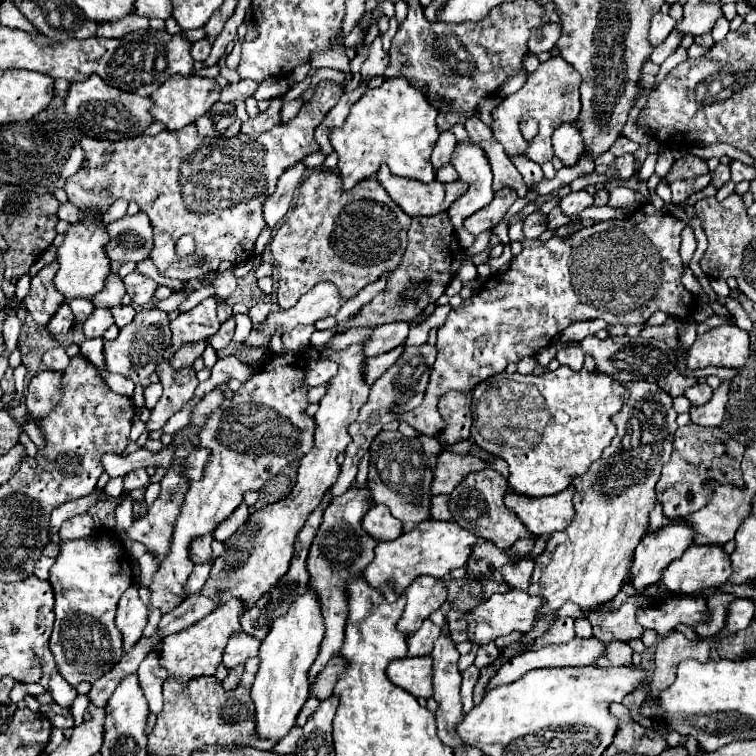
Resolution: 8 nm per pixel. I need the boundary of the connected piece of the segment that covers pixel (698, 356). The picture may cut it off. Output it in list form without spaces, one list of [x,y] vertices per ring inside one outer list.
[[[720,325],[698,335],[688,351],[688,369],[732,367],[742,369],[750,357],[750,337],[736,325]]]

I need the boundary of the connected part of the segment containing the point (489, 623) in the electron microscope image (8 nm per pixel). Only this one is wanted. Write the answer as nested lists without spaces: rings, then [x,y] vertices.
[[[510,589],[508,593],[496,593],[482,605],[478,605],[466,619],[468,619],[468,635],[472,643],[490,643],[496,637],[508,635],[512,631],[530,631],[534,627],[534,621],[546,601],[542,597],[532,597],[528,593],[522,593],[518,589]]]

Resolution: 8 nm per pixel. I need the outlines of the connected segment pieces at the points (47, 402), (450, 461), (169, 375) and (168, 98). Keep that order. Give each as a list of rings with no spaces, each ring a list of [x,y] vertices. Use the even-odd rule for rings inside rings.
[[[62,371],[36,373],[28,385],[28,395],[26,395],[30,417],[34,419],[46,417],[50,411],[54,411],[54,407],[58,407],[62,395],[64,395]]]
[[[442,451],[436,461],[430,491],[432,495],[450,495],[450,491],[458,485],[458,481],[462,481],[470,471],[480,471],[484,467],[486,463],[472,453],[456,455],[450,451]]]
[[[162,361],[158,363],[158,375],[162,379],[164,393],[156,407],[152,409],[152,415],[146,423],[148,431],[162,429],[162,425],[194,397],[194,391],[198,387],[196,371],[192,367],[174,369],[170,361]]]
[[[172,75],[150,95],[150,99],[154,105],[150,107],[148,113],[154,117],[154,121],[164,123],[168,131],[178,131],[178,129],[194,123],[198,117],[202,117],[220,99],[220,85],[208,77]]]

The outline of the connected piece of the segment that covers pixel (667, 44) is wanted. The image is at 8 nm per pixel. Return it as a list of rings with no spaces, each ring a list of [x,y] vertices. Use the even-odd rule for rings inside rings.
[[[673,30],[663,43],[654,47],[649,60],[661,65],[680,46],[680,39],[682,39],[682,33]]]

